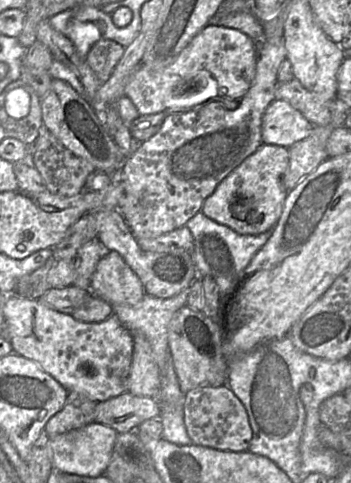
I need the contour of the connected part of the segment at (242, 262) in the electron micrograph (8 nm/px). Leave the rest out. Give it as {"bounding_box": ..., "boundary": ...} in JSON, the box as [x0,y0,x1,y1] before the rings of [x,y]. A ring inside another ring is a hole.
{"bounding_box":[185,211,274,325],"boundary":[[[202,211],[198,212],[185,225],[191,232],[194,240],[193,259],[197,268],[198,277],[212,277],[220,293],[220,313],[224,325],[224,308],[241,284],[245,270],[255,254],[271,237],[274,229],[270,228],[258,235],[242,235],[231,228],[219,224],[207,217]]]}

